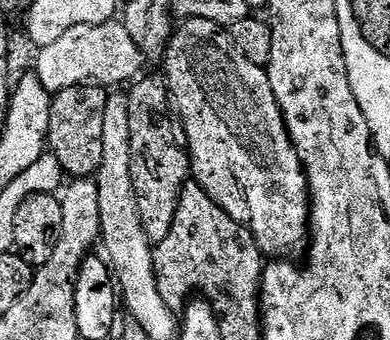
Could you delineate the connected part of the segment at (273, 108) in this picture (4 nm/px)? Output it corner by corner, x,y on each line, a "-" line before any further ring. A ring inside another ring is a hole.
187,17
181,24
166,43
164,80
184,134
193,180
204,187
210,198
224,207
236,223
252,231
262,254
290,255
293,249
301,245
303,248
308,241
310,184
286,130
276,95
272,95
272,83
266,70
256,63
248,63
248,59
236,51
229,32
223,26
195,17

